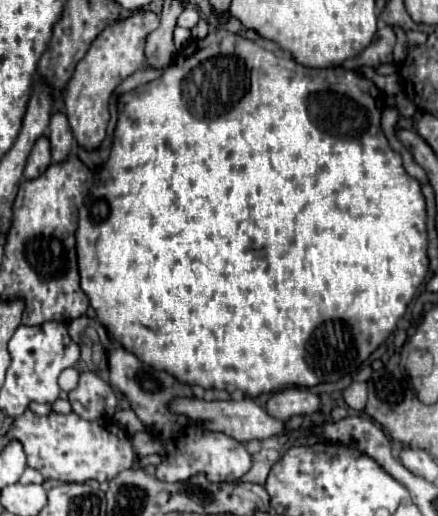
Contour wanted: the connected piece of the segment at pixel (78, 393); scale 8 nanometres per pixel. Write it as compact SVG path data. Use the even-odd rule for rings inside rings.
M81 372L79 384L69 392L69 402L73 412L87 420L99 420L103 416L113 416L119 410L119 398L115 388L101 380L95 372Z

